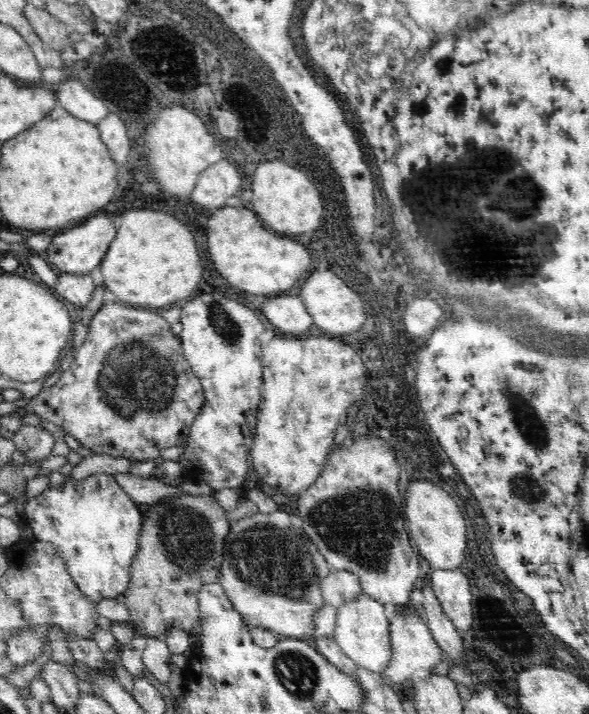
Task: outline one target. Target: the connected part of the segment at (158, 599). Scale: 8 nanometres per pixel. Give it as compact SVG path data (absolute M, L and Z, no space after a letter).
M176 492L154 504L143 506L142 510L137 549L129 564L128 586L115 596L115 600L128 610L128 624L137 636L165 639L173 628L181 628L189 633L195 631L200 627L201 618L198 594L207 585L221 583L223 578L221 566L226 536L231 528L230 514L216 496L188 492Z

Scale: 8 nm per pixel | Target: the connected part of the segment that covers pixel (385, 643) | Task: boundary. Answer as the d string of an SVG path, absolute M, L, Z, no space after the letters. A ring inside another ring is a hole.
M364 592L354 602L348 602L337 610L337 623L333 635L340 648L358 667L382 673L392 658L392 635L390 620L386 617L384 604Z

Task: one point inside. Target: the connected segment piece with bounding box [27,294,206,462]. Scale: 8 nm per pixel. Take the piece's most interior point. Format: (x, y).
(131, 392)

